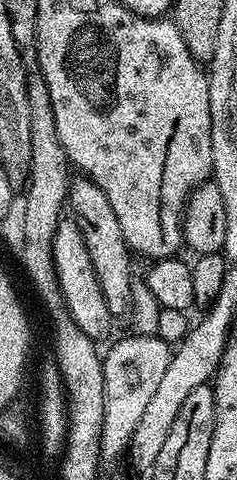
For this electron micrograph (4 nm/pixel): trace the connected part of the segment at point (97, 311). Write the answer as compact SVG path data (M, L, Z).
M63 217L56 228L54 258L56 276L59 277L63 298L72 320L79 326L80 331L86 333L90 338L101 340L101 338L107 337L106 339L109 339L112 315L104 300L104 292L96 280L96 272L92 268L92 260L88 256L88 248L84 244L84 236L78 225L75 224L73 217Z

